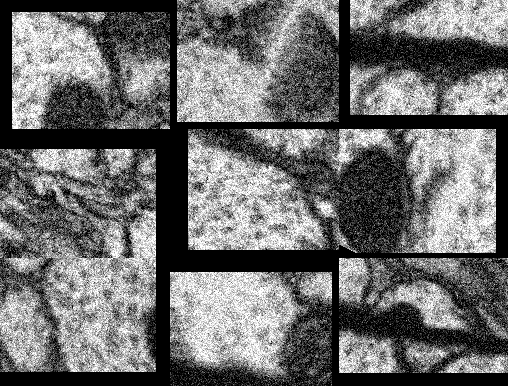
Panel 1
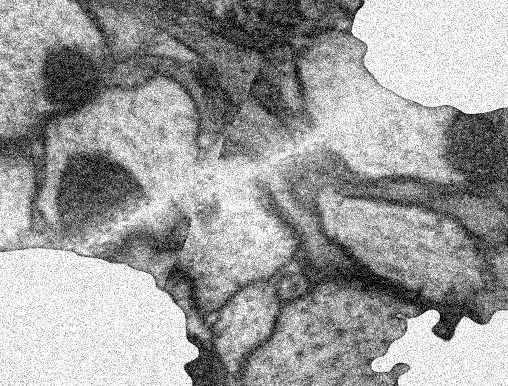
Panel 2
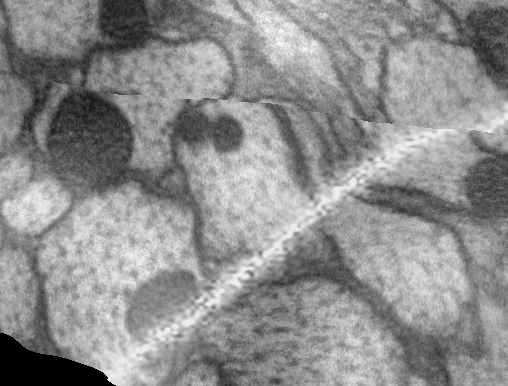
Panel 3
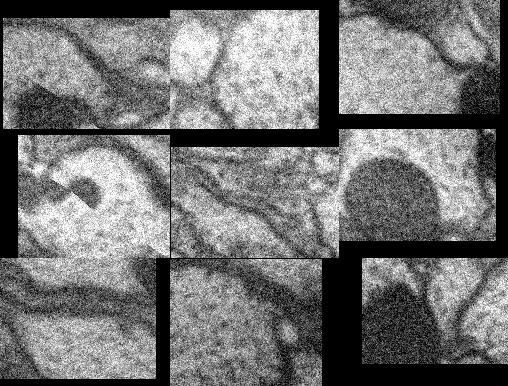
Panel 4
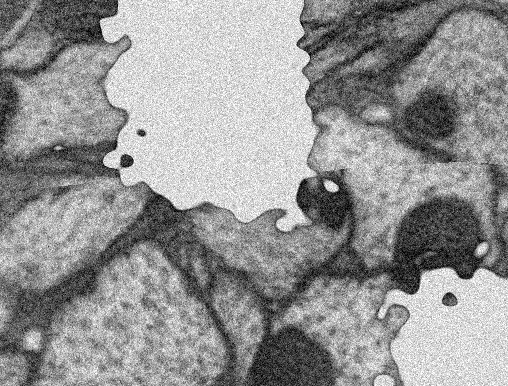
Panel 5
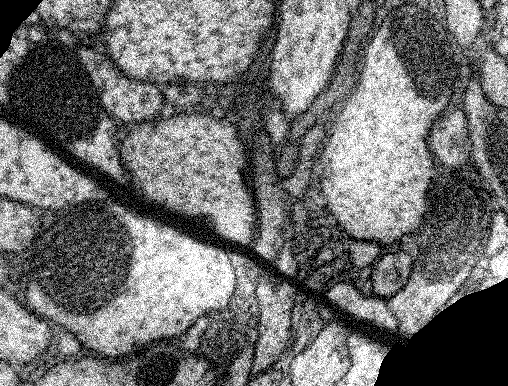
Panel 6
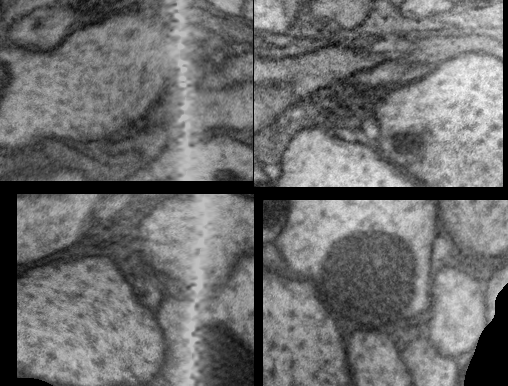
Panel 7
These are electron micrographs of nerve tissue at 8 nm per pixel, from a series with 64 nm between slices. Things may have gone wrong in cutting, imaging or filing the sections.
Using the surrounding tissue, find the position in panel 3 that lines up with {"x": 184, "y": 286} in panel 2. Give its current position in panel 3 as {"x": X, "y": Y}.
{"x": 189, "y": 215}

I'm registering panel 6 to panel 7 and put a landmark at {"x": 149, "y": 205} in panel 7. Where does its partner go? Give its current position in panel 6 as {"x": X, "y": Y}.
{"x": 252, "y": 146}

